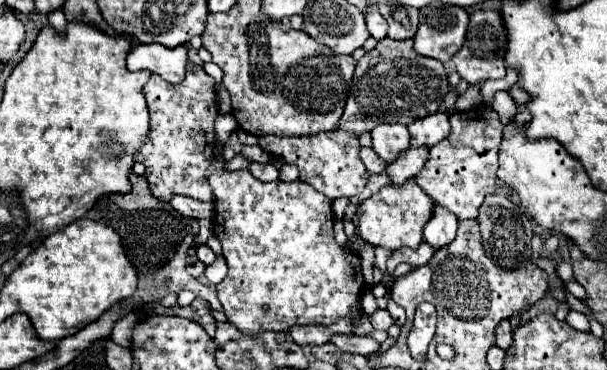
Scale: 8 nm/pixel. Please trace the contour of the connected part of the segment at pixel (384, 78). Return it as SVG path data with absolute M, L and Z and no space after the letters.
M383 38L355 66L343 118L339 120L341 126L313 136L279 138L265 134L259 136L259 146L271 156L283 158L287 164L295 164L301 172L301 180L309 182L325 196L351 198L357 196L369 180L369 174L363 170L363 162L359 158L359 136L385 122L401 122L407 126L417 118L437 112L449 90L447 72L441 62L415 54L411 40L395 42L391 38Z

